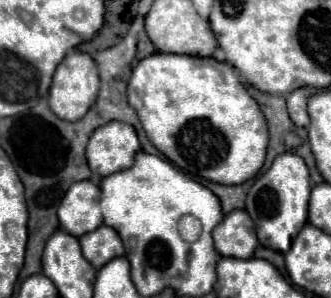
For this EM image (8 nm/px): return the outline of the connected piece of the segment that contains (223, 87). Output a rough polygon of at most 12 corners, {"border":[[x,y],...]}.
{"border":[[155,52],[127,98],[185,174],[261,170],[267,122],[231,64]]}

